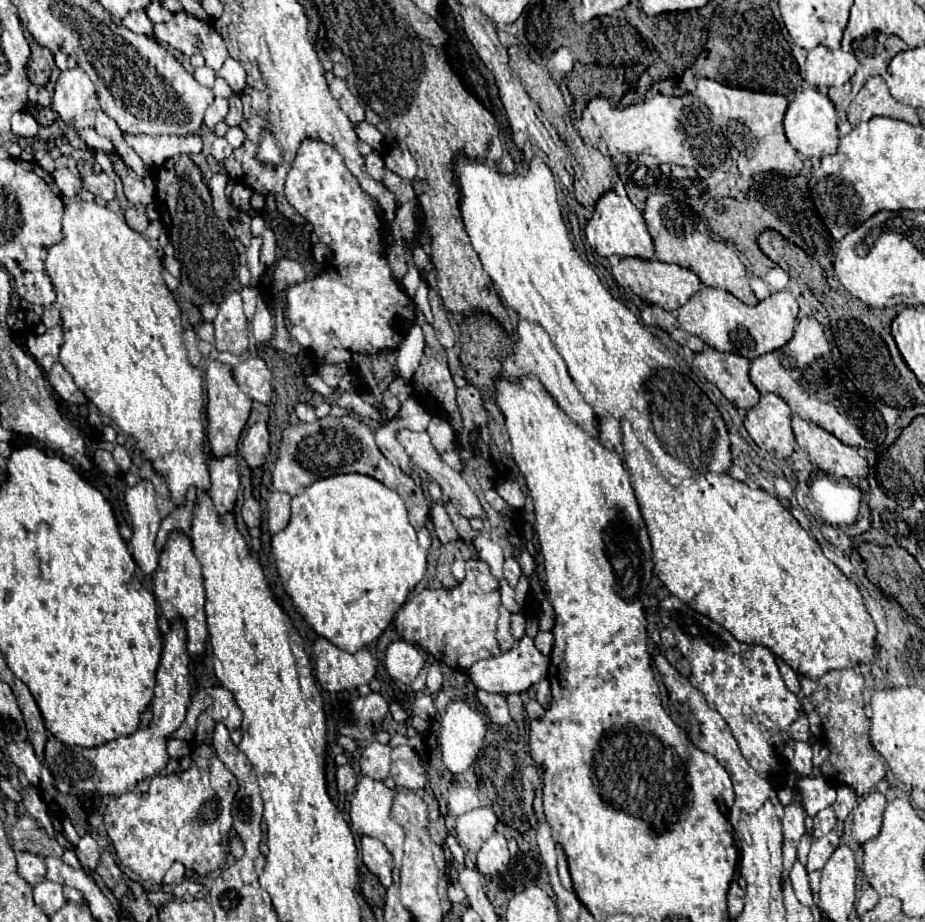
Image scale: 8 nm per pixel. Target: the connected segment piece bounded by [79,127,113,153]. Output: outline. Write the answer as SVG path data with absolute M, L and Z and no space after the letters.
M89 127L89 129L81 129L81 131L79 131L79 137L85 141L87 147L97 147L97 149L101 149L101 151L105 151L105 153L109 153L109 151L113 149L111 141L105 139L105 137L101 137L101 135L97 135L97 131L91 129L91 127Z

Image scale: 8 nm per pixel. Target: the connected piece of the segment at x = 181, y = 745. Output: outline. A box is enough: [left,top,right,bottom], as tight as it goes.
[167,739,191,759]

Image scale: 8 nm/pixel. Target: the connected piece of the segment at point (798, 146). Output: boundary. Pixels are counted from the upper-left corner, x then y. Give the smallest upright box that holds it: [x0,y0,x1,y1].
[785,89,839,157]

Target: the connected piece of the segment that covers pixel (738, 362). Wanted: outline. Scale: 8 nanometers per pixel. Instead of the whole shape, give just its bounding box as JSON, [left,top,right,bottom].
[692,349,759,409]

